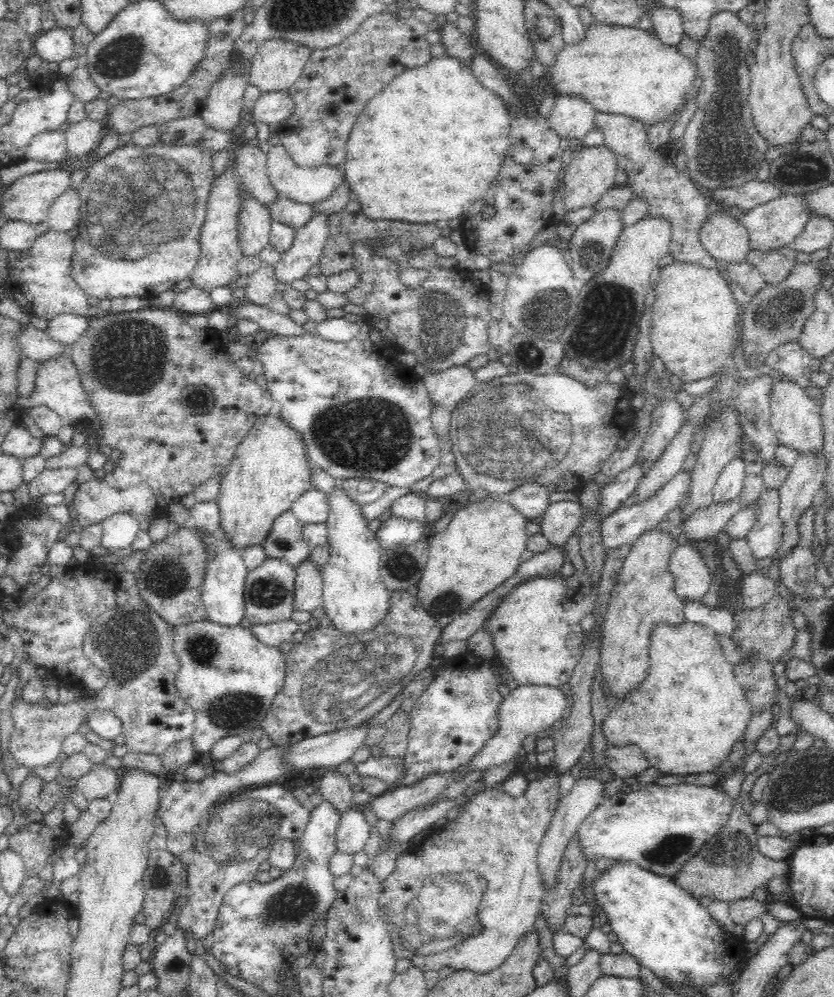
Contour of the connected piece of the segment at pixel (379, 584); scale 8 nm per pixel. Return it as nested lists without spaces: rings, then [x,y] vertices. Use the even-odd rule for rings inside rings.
[[[336,484],[327,498],[330,511],[325,524],[328,527],[327,542],[330,552],[328,562],[321,568],[321,606],[341,636],[352,636],[376,628],[388,614],[390,590],[379,573],[383,549],[362,515],[362,506],[354,503],[345,490]]]

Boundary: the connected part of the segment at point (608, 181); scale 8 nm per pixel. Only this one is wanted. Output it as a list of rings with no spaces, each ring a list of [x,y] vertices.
[[[582,146],[575,150],[570,165],[567,167],[564,179],[564,194],[566,212],[576,210],[583,206],[592,206],[599,201],[599,198],[605,194],[607,190],[612,189],[616,184],[614,177],[616,176],[618,162],[616,155],[606,146],[589,148]]]

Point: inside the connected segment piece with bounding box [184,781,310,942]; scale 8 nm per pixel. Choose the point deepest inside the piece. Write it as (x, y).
(230, 844)

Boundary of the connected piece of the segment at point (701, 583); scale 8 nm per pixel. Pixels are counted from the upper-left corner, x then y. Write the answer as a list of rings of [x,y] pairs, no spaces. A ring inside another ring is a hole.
[[[676,544],[669,560],[675,582],[675,593],[682,602],[698,602],[708,592],[711,572],[701,552],[691,544]]]

